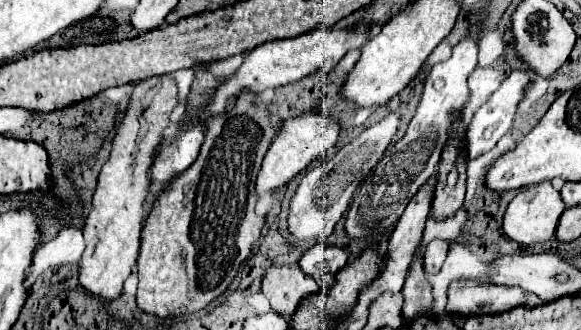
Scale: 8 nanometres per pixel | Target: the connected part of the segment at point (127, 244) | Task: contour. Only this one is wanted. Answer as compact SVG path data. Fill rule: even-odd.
M155 77L135 87L129 111L113 139L113 151L103 165L99 185L93 195L93 211L89 213L83 237L85 253L79 267L79 283L91 295L103 301L115 301L121 297L125 279L131 273L131 265L139 255L141 223L145 217L145 201L149 195L149 167L153 155L161 143L163 131L169 127L169 115L177 105L177 83L171 77Z

